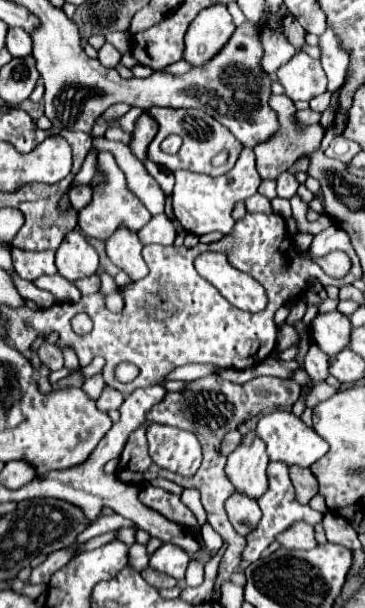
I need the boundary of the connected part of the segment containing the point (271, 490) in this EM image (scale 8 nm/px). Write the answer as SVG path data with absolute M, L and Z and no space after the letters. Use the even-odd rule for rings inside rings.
M270 462L268 464L268 490L266 494L262 494L258 498L258 504L260 504L260 510L262 510L262 520L260 524L256 526L256 530L252 530L252 534L246 536L246 548L242 552L242 560L246 562L256 562L262 552L270 546L270 542L286 528L290 528L294 522L298 520L304 520L308 524L318 524L322 522L322 514L312 510L310 506L304 506L296 500L294 496L294 486L288 478L288 466L282 466L282 462Z

